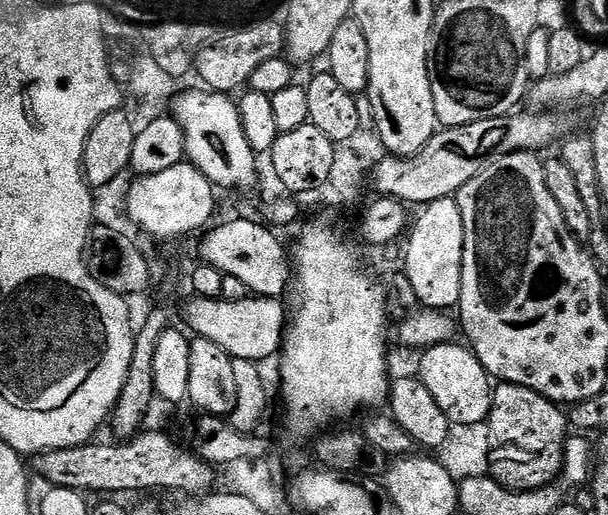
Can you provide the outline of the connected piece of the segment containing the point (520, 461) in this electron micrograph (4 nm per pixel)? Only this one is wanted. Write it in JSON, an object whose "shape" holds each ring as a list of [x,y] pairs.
{"shape":[[[497,383],[492,390],[488,423],[489,477],[502,487],[517,492],[551,485],[561,473],[566,441],[570,434],[569,417],[559,406],[534,390],[514,383]]]}

